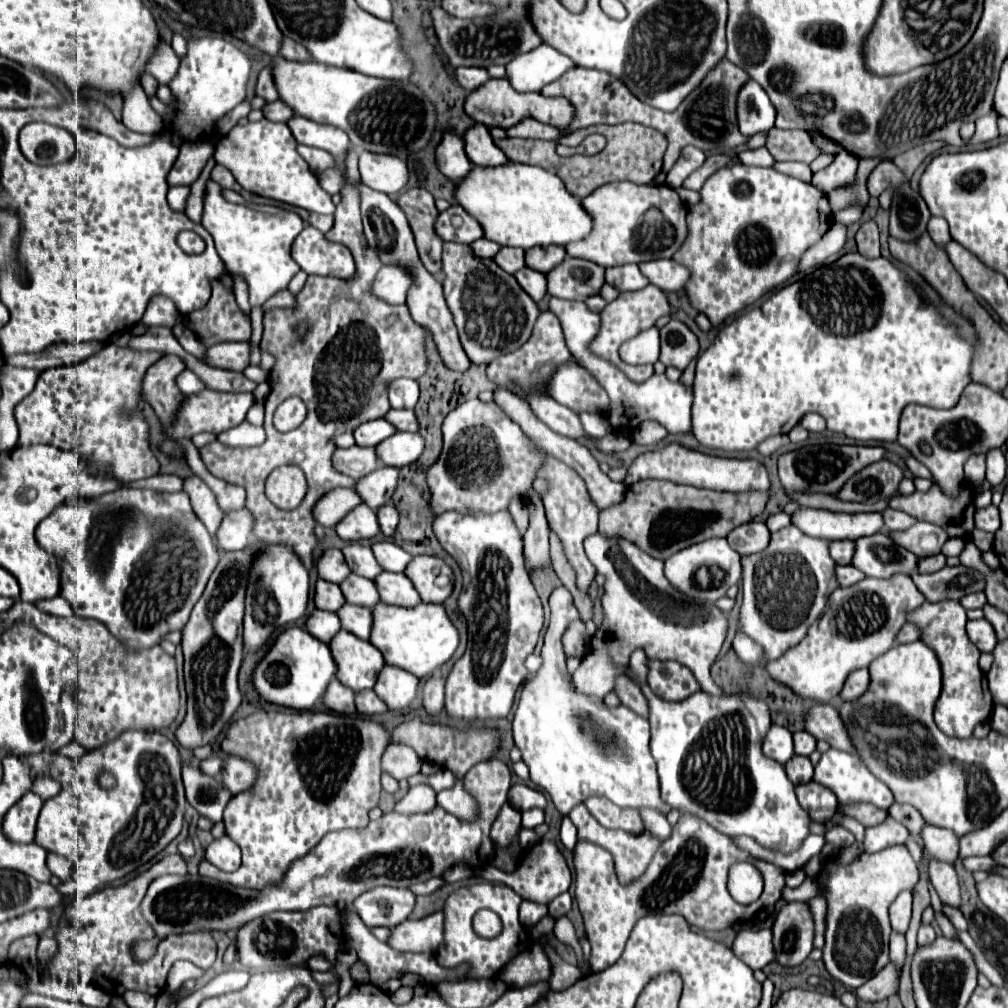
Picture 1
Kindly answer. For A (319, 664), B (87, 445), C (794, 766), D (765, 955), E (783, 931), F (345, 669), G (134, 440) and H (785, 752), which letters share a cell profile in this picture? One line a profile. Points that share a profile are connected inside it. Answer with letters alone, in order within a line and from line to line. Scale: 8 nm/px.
A
B G
C
D
E
F
H

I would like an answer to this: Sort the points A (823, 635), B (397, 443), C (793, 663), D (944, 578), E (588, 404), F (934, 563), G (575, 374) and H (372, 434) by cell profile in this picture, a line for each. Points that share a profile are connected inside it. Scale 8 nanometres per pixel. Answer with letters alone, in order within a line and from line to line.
A C
B
D
E G
F
H

